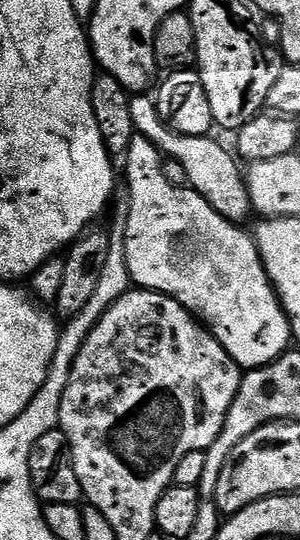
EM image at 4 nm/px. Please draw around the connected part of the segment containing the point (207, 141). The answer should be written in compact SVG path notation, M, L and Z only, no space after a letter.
M134 96L130 99L132 124L135 131L162 151L166 158L184 164L184 172L188 172L189 189L194 190L200 196L204 196L204 200L208 200L208 204L212 204L212 208L216 208L216 212L220 212L220 216L224 216L229 222L245 223L245 218L252 214L252 207L243 171L241 169L238 171L238 166L240 167L239 159L231 151L230 155L214 139L214 136L177 134L173 128L167 126L158 114L157 101L153 97L146 97L150 96Z

